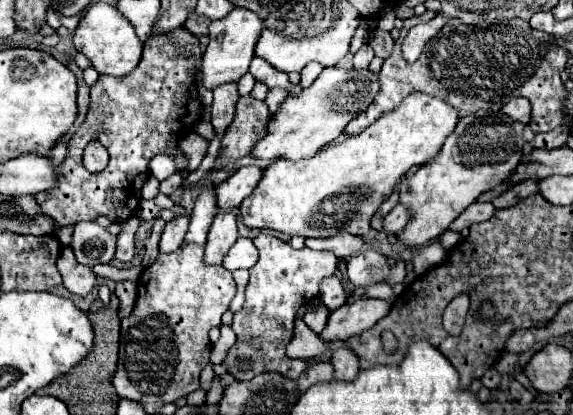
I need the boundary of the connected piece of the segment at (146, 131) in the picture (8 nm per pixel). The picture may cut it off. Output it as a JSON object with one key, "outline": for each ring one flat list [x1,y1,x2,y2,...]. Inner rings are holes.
{"outline":[[179,27,165,37,148,37,144,41,142,61,130,75,124,75,122,79,100,75,90,91,92,101,88,115,70,139,70,151,60,165,56,189,36,195,42,213,62,227,74,221,96,219,98,215,106,215,116,223,132,217,140,203,140,189,148,179,148,161,166,149,170,135,184,137,200,121,198,113,202,113,202,103,194,85,198,65,198,39,184,27],[94,137,110,153,110,163,100,173,90,173,82,165,82,151]]}

